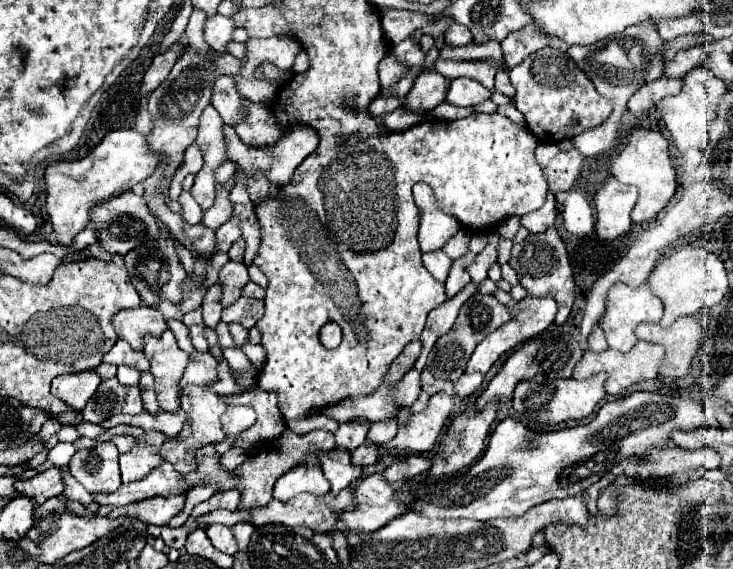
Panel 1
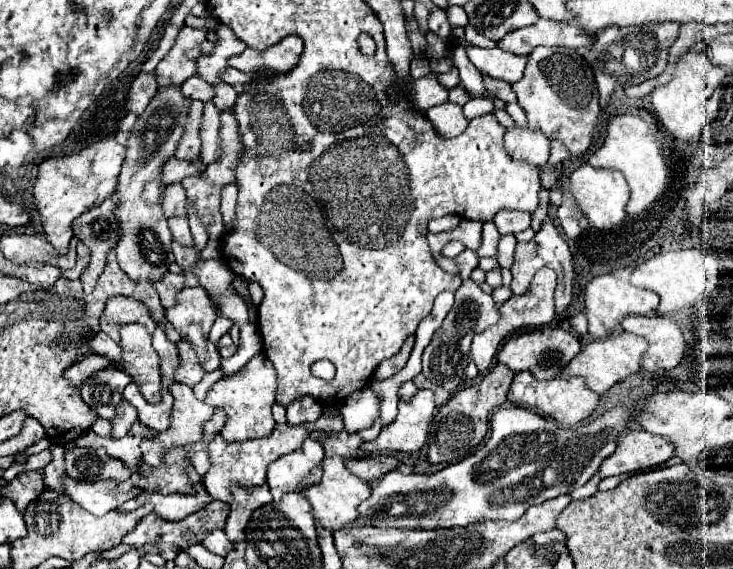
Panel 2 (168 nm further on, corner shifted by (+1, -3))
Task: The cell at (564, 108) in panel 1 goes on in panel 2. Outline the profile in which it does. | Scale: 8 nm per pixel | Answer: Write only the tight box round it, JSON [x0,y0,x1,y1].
[512,47,600,155]

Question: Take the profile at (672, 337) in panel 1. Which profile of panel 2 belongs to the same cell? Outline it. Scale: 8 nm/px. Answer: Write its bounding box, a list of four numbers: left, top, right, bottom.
[622,315,686,371]

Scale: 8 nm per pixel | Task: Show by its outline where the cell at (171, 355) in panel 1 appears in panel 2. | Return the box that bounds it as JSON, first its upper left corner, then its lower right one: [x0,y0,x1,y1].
[120,323,160,403]

